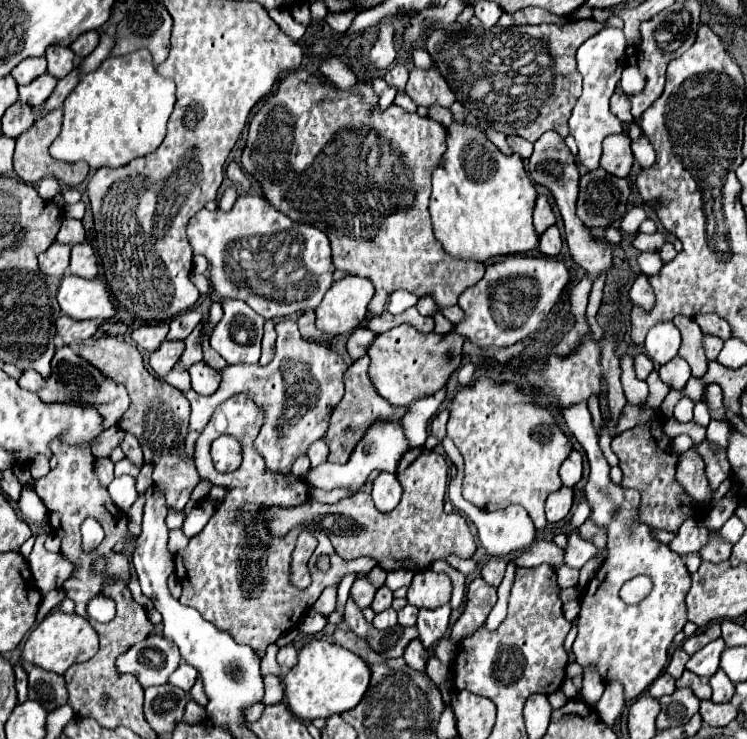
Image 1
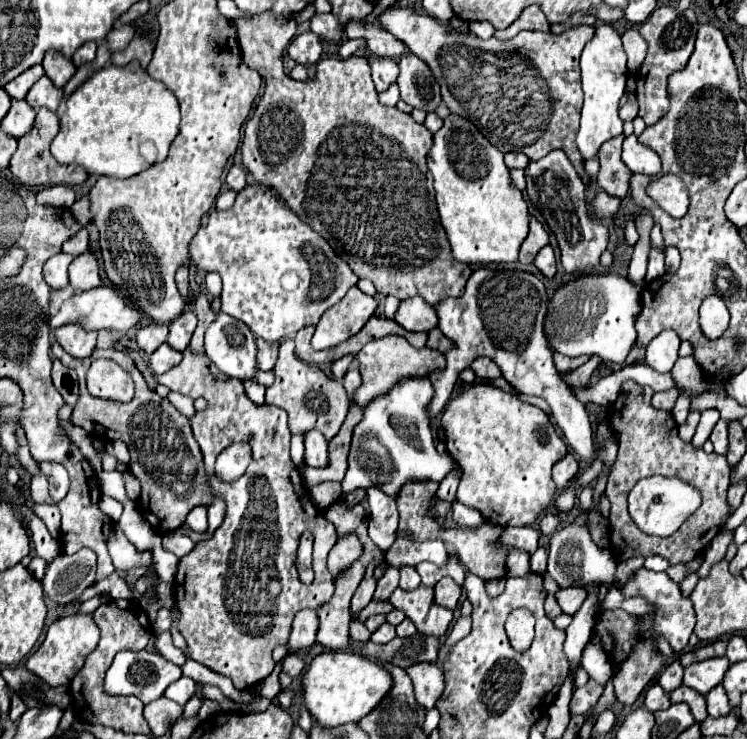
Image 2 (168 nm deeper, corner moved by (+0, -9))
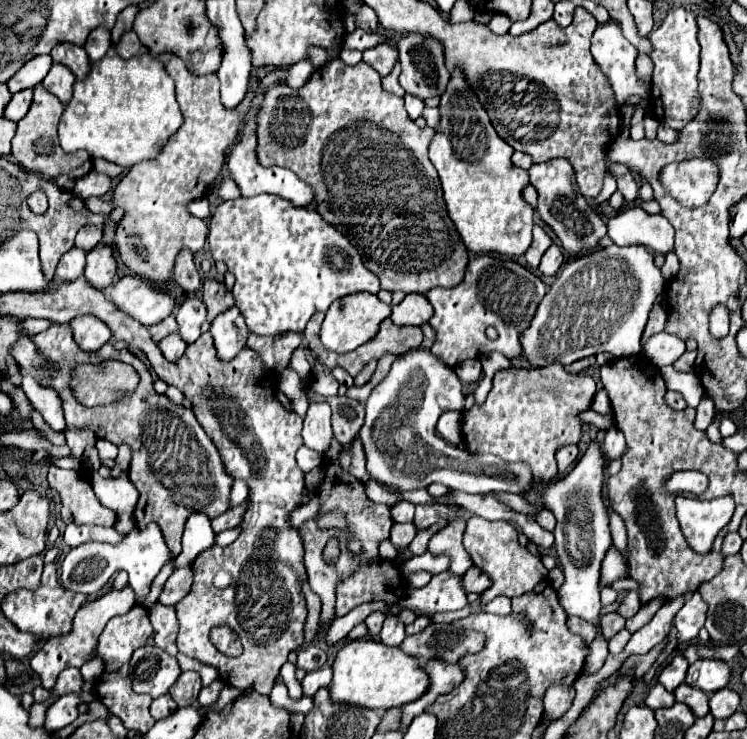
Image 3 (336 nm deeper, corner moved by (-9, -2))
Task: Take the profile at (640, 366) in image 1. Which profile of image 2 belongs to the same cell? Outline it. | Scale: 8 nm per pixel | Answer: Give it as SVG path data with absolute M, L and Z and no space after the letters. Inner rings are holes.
M628 380L628 382L622 384L618 400L614 404L610 404L610 408L608 408L608 424L612 426L612 430L616 434L616 440L618 440L616 466L612 466L612 470L608 474L608 484L606 484L606 496L608 496L610 506L612 506L610 508L610 548L616 556L616 560L628 560L628 558L638 556L638 554L644 554L644 556L660 554L660 556L668 558L672 564L678 564L678 562L688 562L688 560L696 558L698 552L702 552L710 544L710 540L718 534L718 530L726 524L728 512L730 512L730 508L726 504L726 492L728 492L728 486L730 486L730 466L728 466L728 460L724 456L720 456L716 452L706 454L702 448L694 450L688 442L682 442L678 438L678 424L672 418L672 414L664 412L664 410L656 410L650 404L652 394L654 394L654 390L650 386L640 386L638 382ZM654 474L662 474L662 476L668 476L668 478L680 478L680 480L696 486L696 490L700 490L700 494L702 494L700 508L686 518L686 522L680 526L680 530L676 530L676 534L672 534L668 538L656 538L656 536L644 534L632 522L632 518L628 514L628 494L630 494L632 486L640 478L654 476Z

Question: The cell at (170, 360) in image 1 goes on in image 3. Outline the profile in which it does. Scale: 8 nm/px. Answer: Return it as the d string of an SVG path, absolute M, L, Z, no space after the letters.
M173 333L173 335L165 337L165 339L161 339L161 341L159 341L159 347L161 347L165 359L169 359L169 361L177 361L177 359L185 353L187 343L181 339L179 333Z

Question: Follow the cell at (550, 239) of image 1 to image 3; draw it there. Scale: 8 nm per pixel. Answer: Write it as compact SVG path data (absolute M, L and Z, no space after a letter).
M551 245L551 247L545 251L543 259L541 259L539 271L541 271L543 275L557 275L557 271L559 271L561 265L563 265L563 253L561 253L561 249L559 249L557 245Z

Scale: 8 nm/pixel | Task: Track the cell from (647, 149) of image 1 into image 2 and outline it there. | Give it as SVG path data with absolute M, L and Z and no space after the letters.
M632 134L624 140L622 160L636 174L658 174L658 170L660 170L658 154L652 152L650 146L640 144L636 134Z

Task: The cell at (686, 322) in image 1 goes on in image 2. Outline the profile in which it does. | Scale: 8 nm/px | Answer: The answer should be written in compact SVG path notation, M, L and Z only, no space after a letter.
M718 420L712 434L710 434L710 440L714 444L714 452L718 454L726 454L728 452L728 420Z

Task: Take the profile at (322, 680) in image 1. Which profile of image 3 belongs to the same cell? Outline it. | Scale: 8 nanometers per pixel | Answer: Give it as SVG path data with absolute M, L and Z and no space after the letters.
M357 639L347 643L333 663L333 683L329 685L333 701L347 701L369 709L387 711L419 699L429 689L429 677L419 659L399 647L387 647L381 641Z

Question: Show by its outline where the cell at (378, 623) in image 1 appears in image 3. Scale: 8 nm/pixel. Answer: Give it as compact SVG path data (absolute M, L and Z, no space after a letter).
M387 617L381 629L381 643L383 645L391 645L391 647L399 647L401 641L405 639L405 625L397 619L397 617Z

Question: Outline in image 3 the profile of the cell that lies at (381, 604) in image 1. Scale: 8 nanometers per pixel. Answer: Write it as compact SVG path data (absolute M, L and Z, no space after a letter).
M373 611L367 619L365 619L365 625L367 625L367 631L371 637L377 637L379 631L381 631L381 623L383 623L385 615L381 611Z

